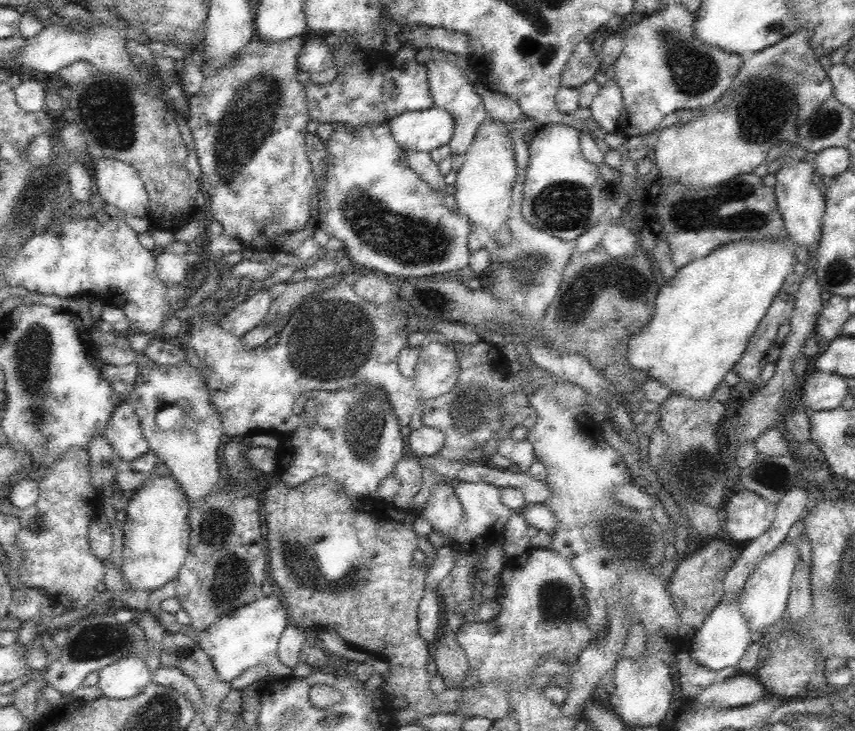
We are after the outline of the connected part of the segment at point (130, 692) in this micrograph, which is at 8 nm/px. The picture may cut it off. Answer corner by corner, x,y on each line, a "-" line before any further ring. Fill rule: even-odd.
128,656
99,670
95,694
118,701
142,693
152,678
144,658

